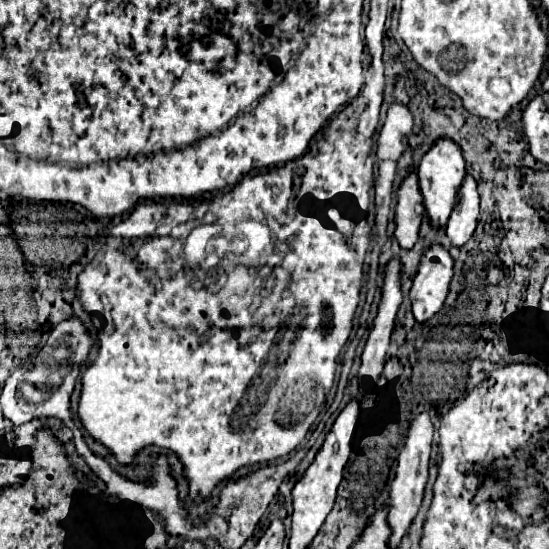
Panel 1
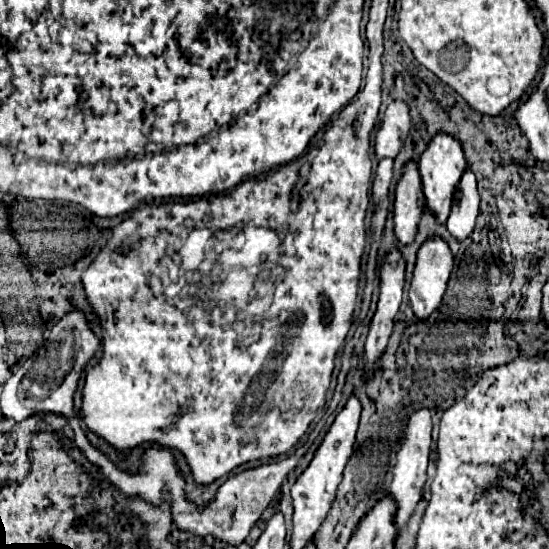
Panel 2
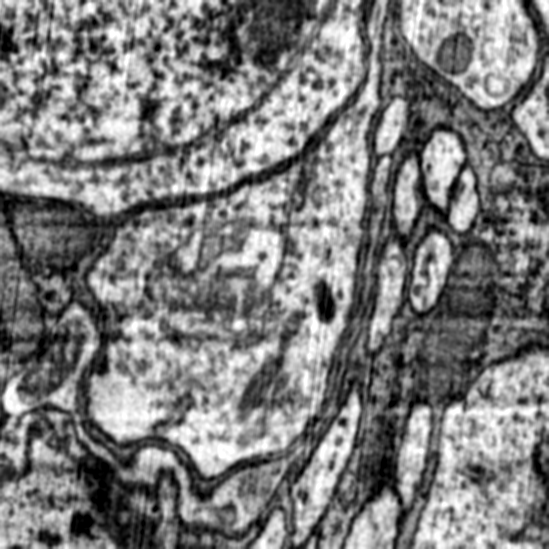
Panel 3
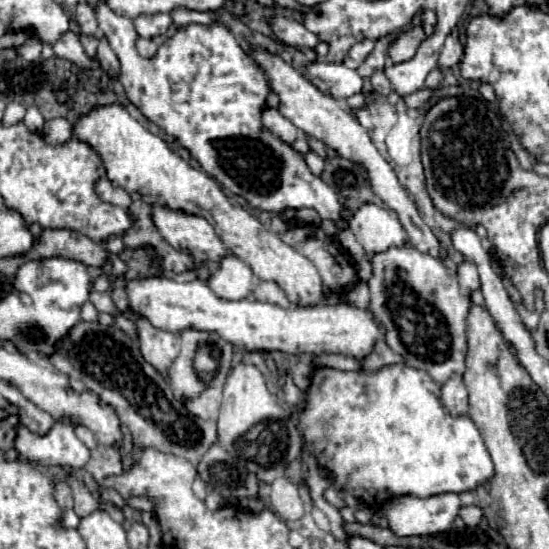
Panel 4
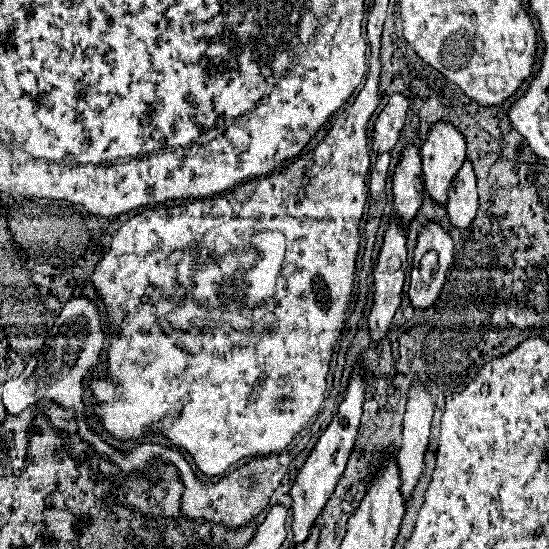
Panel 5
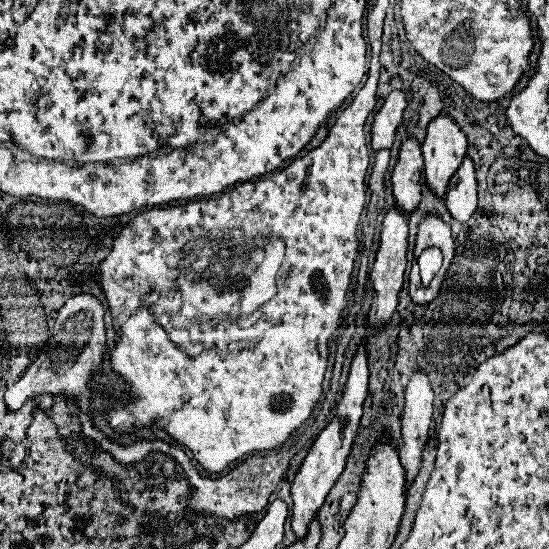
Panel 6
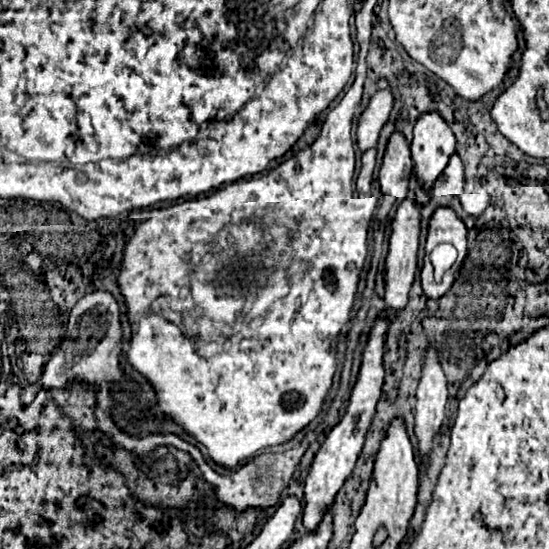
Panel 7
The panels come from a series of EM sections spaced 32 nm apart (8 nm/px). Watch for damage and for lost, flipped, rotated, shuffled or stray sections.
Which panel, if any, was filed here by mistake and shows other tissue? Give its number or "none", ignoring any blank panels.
4

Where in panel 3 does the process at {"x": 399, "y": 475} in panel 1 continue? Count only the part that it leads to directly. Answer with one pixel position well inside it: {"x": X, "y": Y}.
{"x": 412, "y": 459}

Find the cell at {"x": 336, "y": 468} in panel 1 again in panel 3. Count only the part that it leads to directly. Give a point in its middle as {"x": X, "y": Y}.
{"x": 312, "y": 493}

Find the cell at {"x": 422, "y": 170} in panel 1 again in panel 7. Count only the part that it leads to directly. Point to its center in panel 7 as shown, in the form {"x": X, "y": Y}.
{"x": 433, "y": 146}

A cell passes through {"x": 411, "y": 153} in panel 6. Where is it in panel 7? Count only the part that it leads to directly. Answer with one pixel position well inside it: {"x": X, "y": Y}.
{"x": 395, "y": 176}

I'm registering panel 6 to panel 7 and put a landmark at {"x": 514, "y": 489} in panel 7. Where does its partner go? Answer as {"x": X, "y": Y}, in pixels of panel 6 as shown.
{"x": 502, "y": 490}

